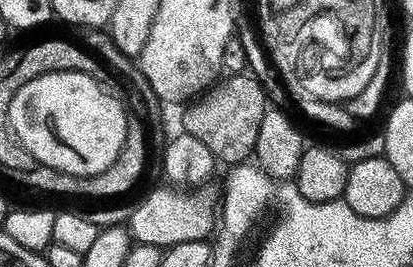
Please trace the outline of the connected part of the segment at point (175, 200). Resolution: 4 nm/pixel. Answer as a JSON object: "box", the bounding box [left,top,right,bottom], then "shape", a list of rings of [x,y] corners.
{"box":[127,185,219,249],"shape":[[[172,185],[157,187],[141,199],[141,204],[129,215],[127,230],[138,243],[159,245],[168,249],[183,241],[208,240],[213,222],[219,219],[219,191],[209,185],[197,185],[192,189],[178,189]]]}

